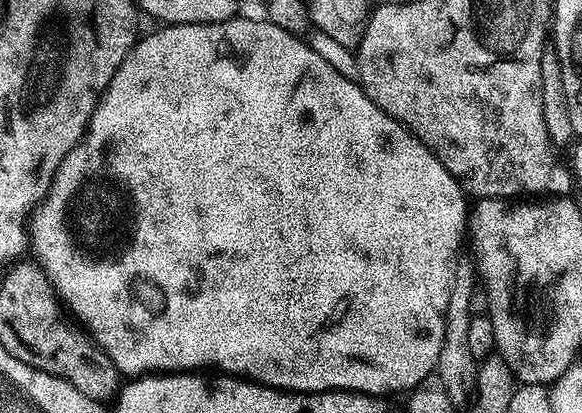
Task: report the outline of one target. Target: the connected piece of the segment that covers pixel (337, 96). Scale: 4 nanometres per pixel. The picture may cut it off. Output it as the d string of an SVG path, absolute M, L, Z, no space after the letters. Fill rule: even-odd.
M236 16L236 17L234 17L234 18L230 18L230 19L229 19L229 20L225 20L225 21L224 21L224 22L218 22L218 23L217 23L217 24L185 24L185 25L184 25L184 26L169 26L169 25L164 25L164 26L163 26L163 27L162 27L162 28L155 28L155 29L159 29L159 30L155 30L155 31L153 31L153 32L152 32L152 34L147 34L147 33L144 33L144 34L143 34L143 35L142 35L142 37L140 37L140 38L139 38L139 39L138 39L138 41L136 41L136 43L135 43L135 46L134 46L134 47L133 47L133 48L132 48L132 49L131 49L131 51L129 51L129 52L128 52L128 54L127 54L127 55L126 55L126 56L125 56L125 60L124 60L124 61L123 61L123 63L122 63L122 64L121 64L121 68L117 68L117 72L116 72L116 73L115 73L115 75L114 75L114 76L113 76L113 80L112 80L112 81L111 81L111 83L110 83L110 84L108 84L108 85L107 85L107 88L106 88L106 90L104 90L104 91L103 91L103 93L102 93L102 95L101 95L101 97L100 97L100 99L99 99L99 103L97 103L97 104L96 104L96 105L95 105L95 111L94 111L94 112L93 112L93 116L92 116L92 117L91 117L91 123L90 123L90 124L88 124L88 125L87 125L87 133L86 133L86 134L84 134L84 135L83 135L83 140L82 140L82 142L80 142L80 143L79 143L79 145L78 145L78 146L76 146L76 147L75 147L75 149L74 149L74 150L71 150L71 151L70 151L70 152L69 152L69 156L65 156L65 160L63 160L63 161L62 161L62 162L61 162L61 164L60 164L60 165L59 165L59 168L58 168L58 170L57 170L57 172L56 172L56 173L55 173L55 180L54 180L54 182L53 182L53 184L52 184L52 185L51 185L51 191L50 191L50 193L48 193L48 194L47 194L47 195L46 195L46 196L45 196L45 204L43 204L43 205L40 205L40 206L39 206L39 207L38 207L38 209L36 209L36 210L35 210L35 211L34 211L34 214L33 214L33 223L32 223L32 226L31 226L31 242L32 242L32 245L33 245L33 254L34 254L34 250L35 250L35 254L36 254L36 255L35 255L35 254L34 254L34 257L35 257L35 258L36 258L36 259L37 259L37 261L38 261L38 263L39 263L39 265L40 265L40 266L42 266L42 268L43 268L43 271L44 271L44 272L46 272L46 274L48 274L48 275L49 275L49 276L50 276L50 280L51 280L51 282L52 282L52 283L54 283L54 285L55 285L55 288L56 288L56 290L58 290L58 292L59 292L59 297L60 297L60 299L61 299L61 301L62 301L62 303L63 303L63 305L64 305L64 307L66 307L66 309L67 309L67 310L68 310L68 311L70 311L70 313L71 313L71 314L72 314L72 315L74 315L74 317L75 317L75 318L76 318L76 319L78 319L78 321L79 321L79 322L80 322L80 323L81 323L81 325L82 325L82 327L83 327L83 329L84 329L84 330L86 330L86 331L87 331L87 333L88 333L88 334L90 334L90 335L91 335L91 337L92 337L92 338L94 338L94 339L95 339L95 343L96 343L96 344L97 344L97 345L98 345L98 346L100 346L100 348L101 348L101 349L102 349L102 350L103 350L103 351L104 351L104 352L105 352L105 353L107 353L107 355L108 355L108 356L109 356L109 360L113 360L113 364L114 364L114 365L115 365L115 367L117 367L117 368L118 368L118 370L119 370L119 372L120 372L120 375L123 375L123 376L146 376L146 375L148 375L148 374L153 374L153 373L156 373L156 372L199 372L199 371L202 371L202 370L203 370L203 369L204 369L204 368L203 368L203 367L202 367L202 366L216 366L216 368L217 368L217 369L219 369L219 370L216 370L216 371L219 371L219 372L222 372L222 373L223 373L223 374L224 374L224 375L227 375L227 376L238 376L238 377L240 377L240 378L245 378L245 379L248 379L248 380L250 380L250 381L253 381L253 382L260 382L260 383L261 383L261 385L263 385L263 386L275 386L275 387L276 387L276 388L277 388L277 389L278 389L278 390L293 390L293 391L296 391L296 392L298 392L298 393L300 393L300 394L319 394L319 393L320 393L320 392L322 392L322 390L352 390L352 391L353 391L353 392L354 392L354 393L355 393L355 394L370 394L370 395L372 395L372 396L392 396L392 395L391 395L391 394L399 394L399 393L401 393L401 392L402 392L402 390L404 390L404 392L410 392L410 391L412 391L412 390L414 390L414 389L415 389L415 387L416 387L416 386L420 386L420 385L421 385L421 384L422 384L422 382L426 382L426 381L428 381L428 379L430 379L430 378L431 378L431 377L432 377L432 374L433 374L433 371L434 371L434 370L435 370L435 369L436 369L436 367L438 367L438 364L439 364L439 357L440 357L440 356L441 356L441 344L442 344L442 343L443 343L443 341L444 341L444 340L445 340L445 328L446 328L446 327L447 327L447 309L448 309L448 308L449 308L449 296L450 296L450 295L451 295L451 285L452 285L452 284L453 284L453 280L454 280L454 279L455 279L455 264L456 264L456 261L457 261L457 255L458 255L458 254L459 254L459 253L460 253L460 251L459 251L459 252L458 252L458 250L459 250L459 245L461 245L461 244L462 244L462 242L463 242L463 229L465 229L465 228L466 228L466 226L467 226L467 201L469 201L469 198L468 198L468 195L467 195L467 194L466 194L466 193L465 193L465 191L464 191L464 189L463 189L463 187L462 187L462 186L460 186L460 184L459 184L459 182L458 182L458 180L457 180L457 179L456 179L456 178L454 178L454 176L453 176L453 175L452 175L452 174L450 174L450 172L448 172L448 171L447 171L447 169L446 169L446 168L445 168L445 164L441 164L441 160L440 160L440 159L439 159L439 158L438 158L438 156L437 156L437 155L436 155L436 154L434 154L434 153L433 153L433 151L432 151L432 150L431 150L431 149L430 149L430 148L429 148L429 147L428 147L428 146L427 146L427 145L425 145L425 144L424 144L424 142L423 142L423 141L421 141L421 139L420 139L420 138L416 138L416 137L415 137L415 135L414 135L414 134L412 134L412 133L411 133L411 131L410 131L410 130L408 130L408 129L407 129L407 127L406 127L406 126L404 126L404 125L403 125L403 123L401 123L401 122L398 122L398 121L397 121L397 119L396 119L396 118L394 118L394 117L393 117L393 116L389 116L389 115L388 115L388 114L387 114L387 113L385 113L385 112L384 112L384 110L382 110L382 109L381 109L381 108L377 108L377 104L373 104L373 100L369 100L369 96L368 96L368 95L367 95L367 94L366 94L366 93L365 93L365 92L364 92L364 91L363 91L363 90L362 90L362 88L360 88L360 87L359 87L359 83L358 83L358 81L355 81L355 80L352 80L352 79L350 79L350 78L346 78L346 77L345 77L345 76L341 76L341 72L337 72L337 68L333 68L333 64L328 64L328 63L327 63L327 62L326 62L326 60L321 60L321 56L317 56L317 52L313 52L313 48L309 48L309 47L308 47L308 46L307 46L307 43L306 43L306 41L304 41L304 39L303 39L303 38L302 38L302 37L299 37L299 36L296 36L296 35L294 35L294 34L290 34L290 33L289 33L289 32L285 32L285 31L284 31L284 30L282 30L282 29L281 29L281 28L277 28L277 24L273 24L273 23L272 23L272 22L268 22L268 21L266 21L266 20L260 20L260 22L258 22L258 20L257 20L257 19L255 19L255 18L243 18L243 17L244 17L244 16ZM71 238L135 238L135 242L131 242L131 250L127 250L127 254L123 254L123 258L115 258L115 262L95 262L95 258L87 258L87 254L83 254L83 250L79 250L79 246L75 246L75 242L71 242Z

